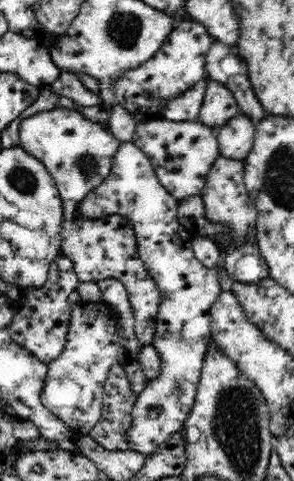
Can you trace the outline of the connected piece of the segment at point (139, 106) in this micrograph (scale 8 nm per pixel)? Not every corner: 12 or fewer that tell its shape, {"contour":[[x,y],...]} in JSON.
{"contour":[[179,21],[160,50],[122,72],[114,95],[137,123],[208,79],[212,36]]}

